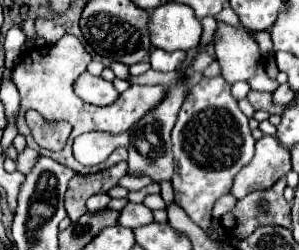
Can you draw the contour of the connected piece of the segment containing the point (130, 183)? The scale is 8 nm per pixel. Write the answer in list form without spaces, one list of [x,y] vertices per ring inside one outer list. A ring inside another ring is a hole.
[[[127,174],[119,180],[119,186],[125,186],[129,190],[141,190],[147,184],[151,184],[151,178],[147,178],[147,176],[129,176]]]

